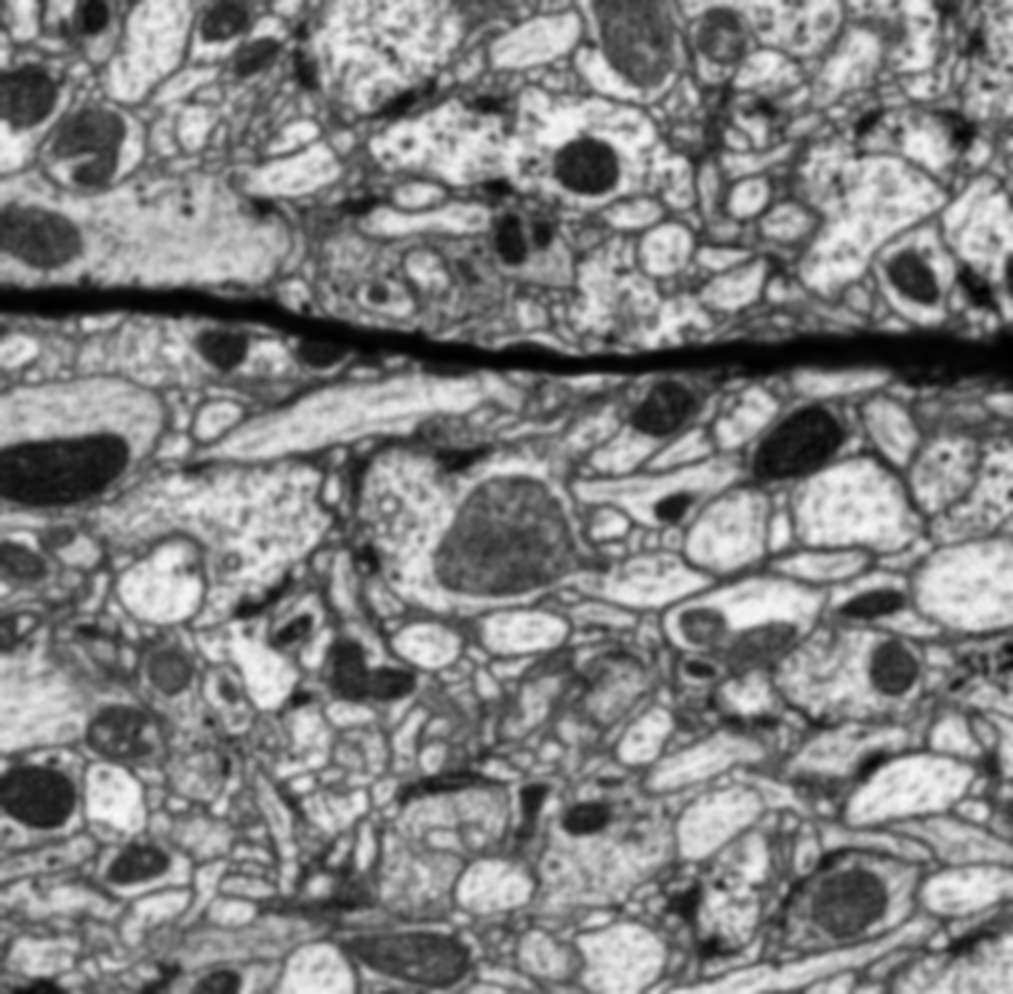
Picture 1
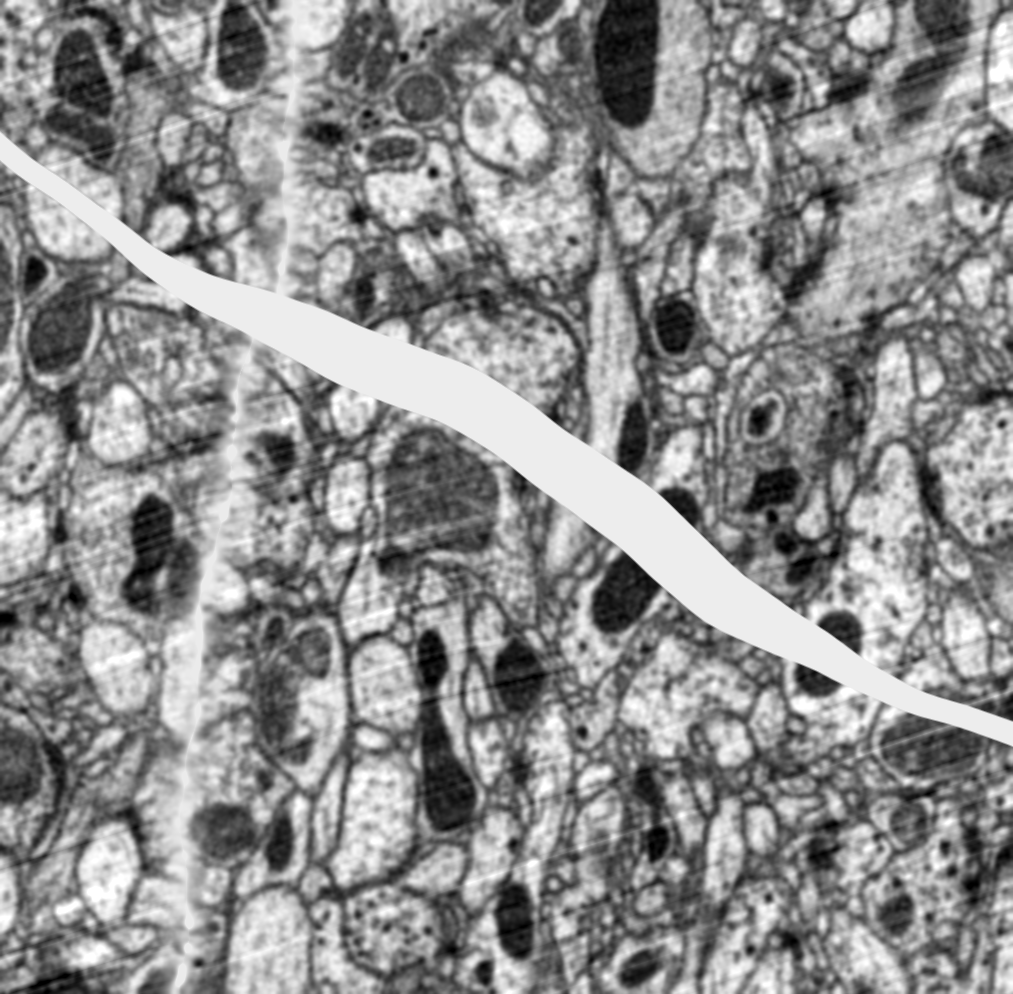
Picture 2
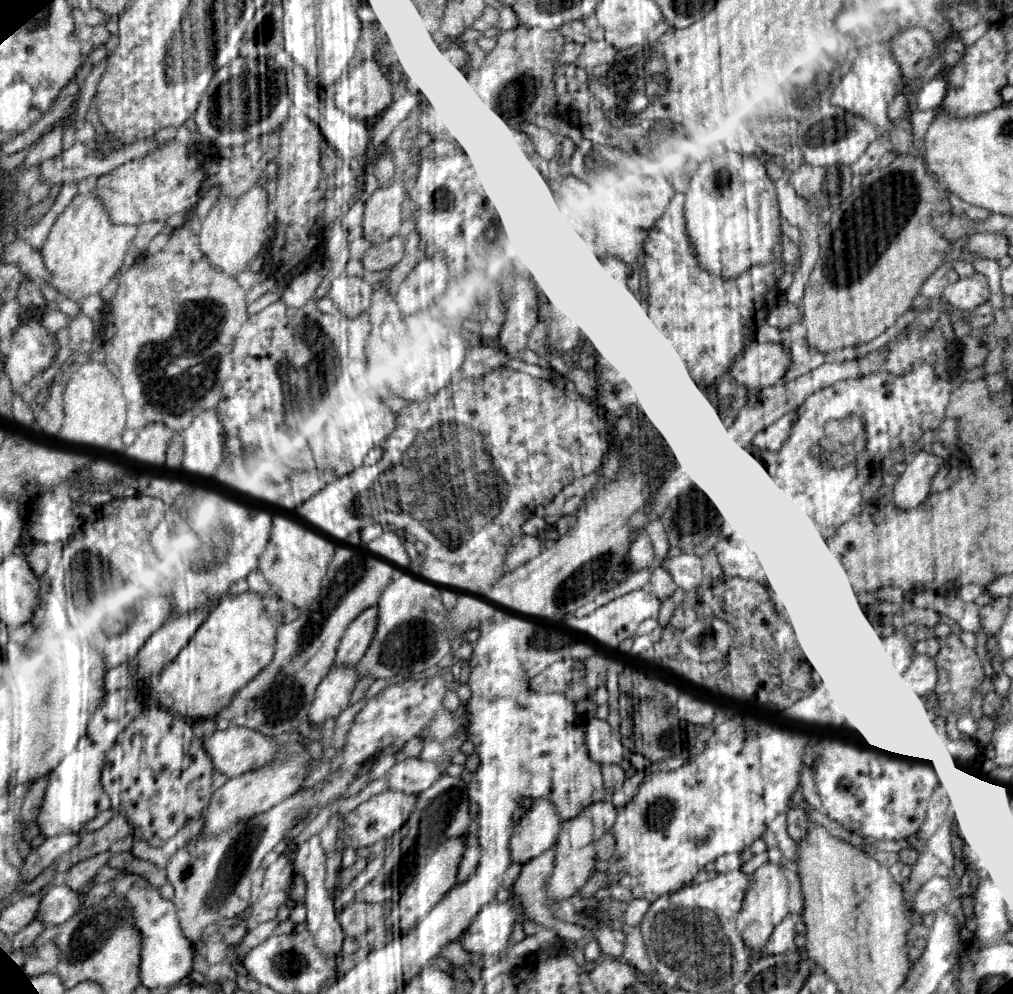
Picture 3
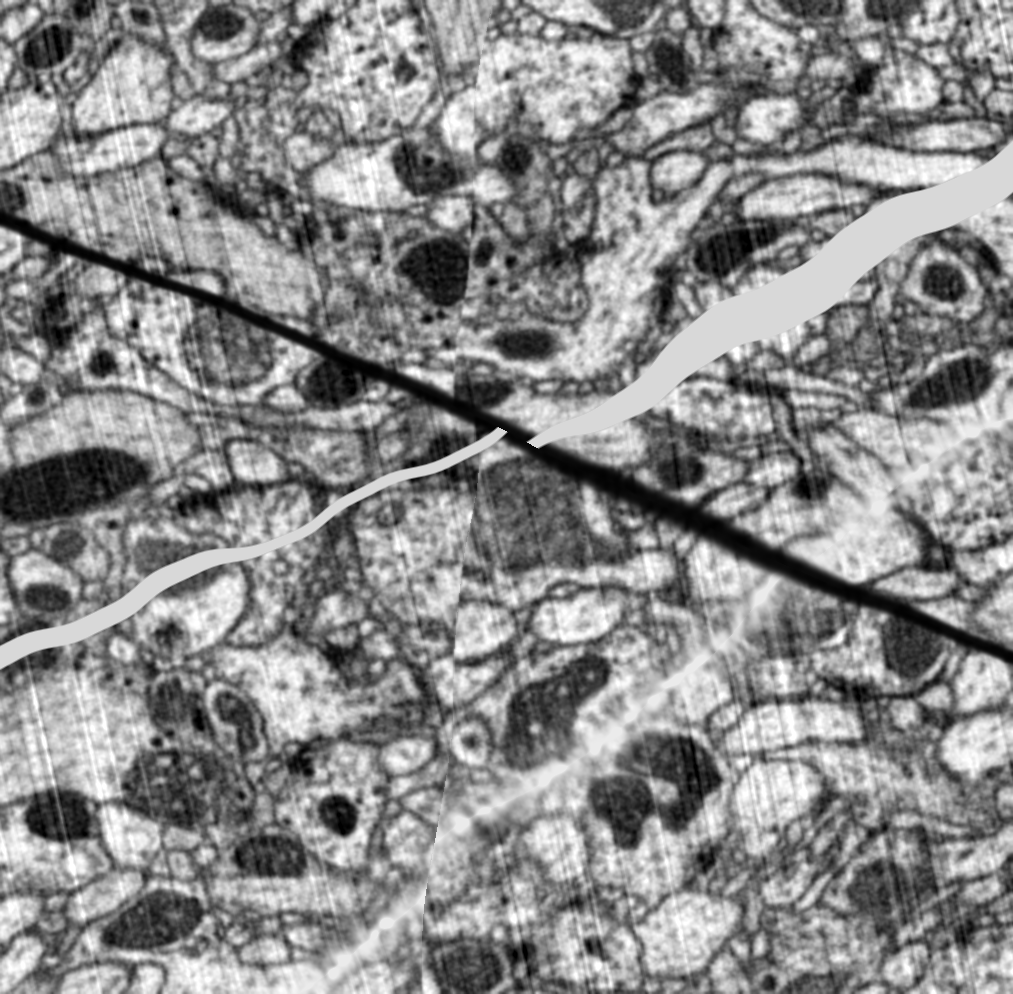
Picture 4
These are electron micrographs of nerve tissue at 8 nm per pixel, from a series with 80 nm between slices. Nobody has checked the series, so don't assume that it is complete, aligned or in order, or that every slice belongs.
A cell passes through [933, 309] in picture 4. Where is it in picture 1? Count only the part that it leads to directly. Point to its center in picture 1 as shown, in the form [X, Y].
[916, 274]

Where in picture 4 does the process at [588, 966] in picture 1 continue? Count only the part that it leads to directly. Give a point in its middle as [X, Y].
[679, 937]

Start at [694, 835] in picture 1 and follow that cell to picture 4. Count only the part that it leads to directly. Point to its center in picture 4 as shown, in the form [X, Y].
[768, 797]

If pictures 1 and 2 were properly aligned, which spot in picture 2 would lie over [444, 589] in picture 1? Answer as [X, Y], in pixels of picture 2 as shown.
[405, 422]

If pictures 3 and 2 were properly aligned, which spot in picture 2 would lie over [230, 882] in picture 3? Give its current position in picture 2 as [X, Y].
[526, 954]

